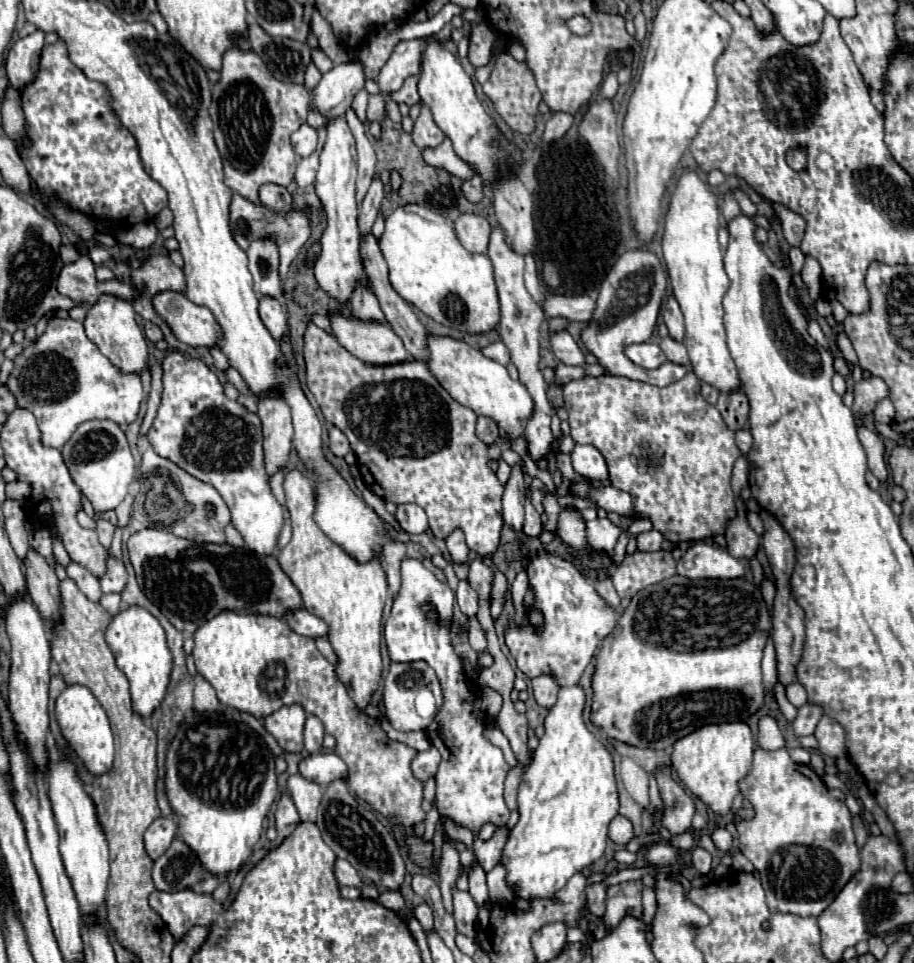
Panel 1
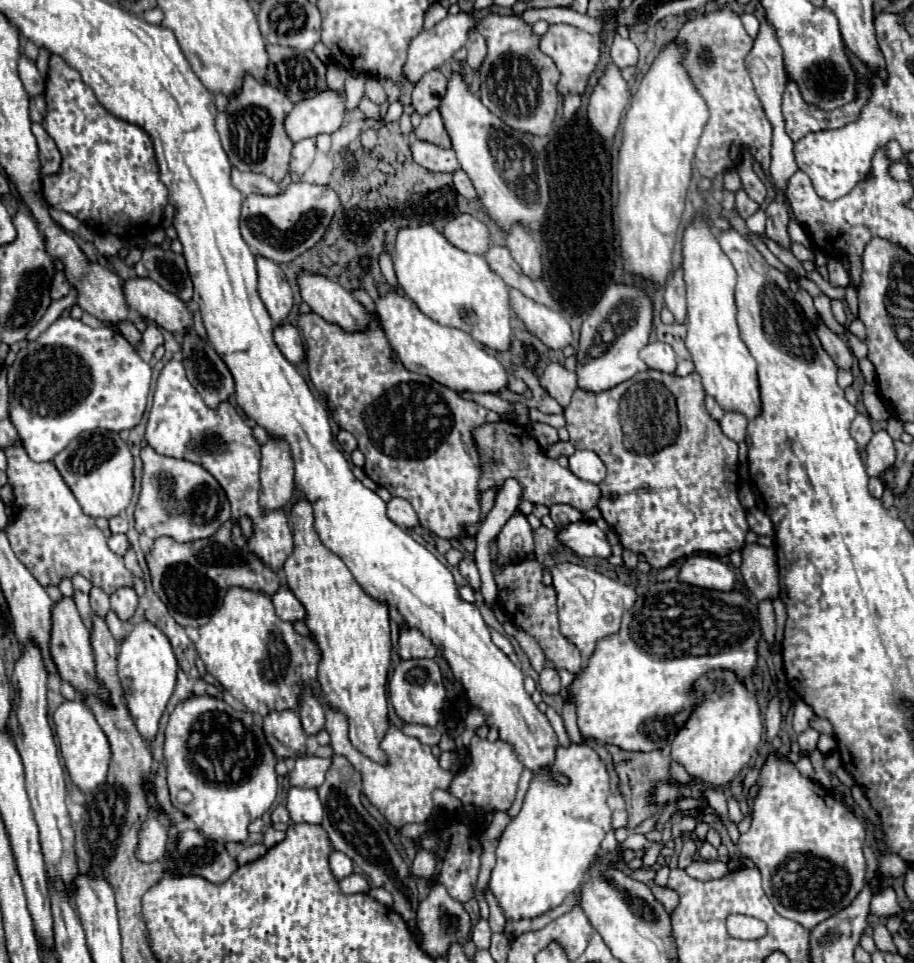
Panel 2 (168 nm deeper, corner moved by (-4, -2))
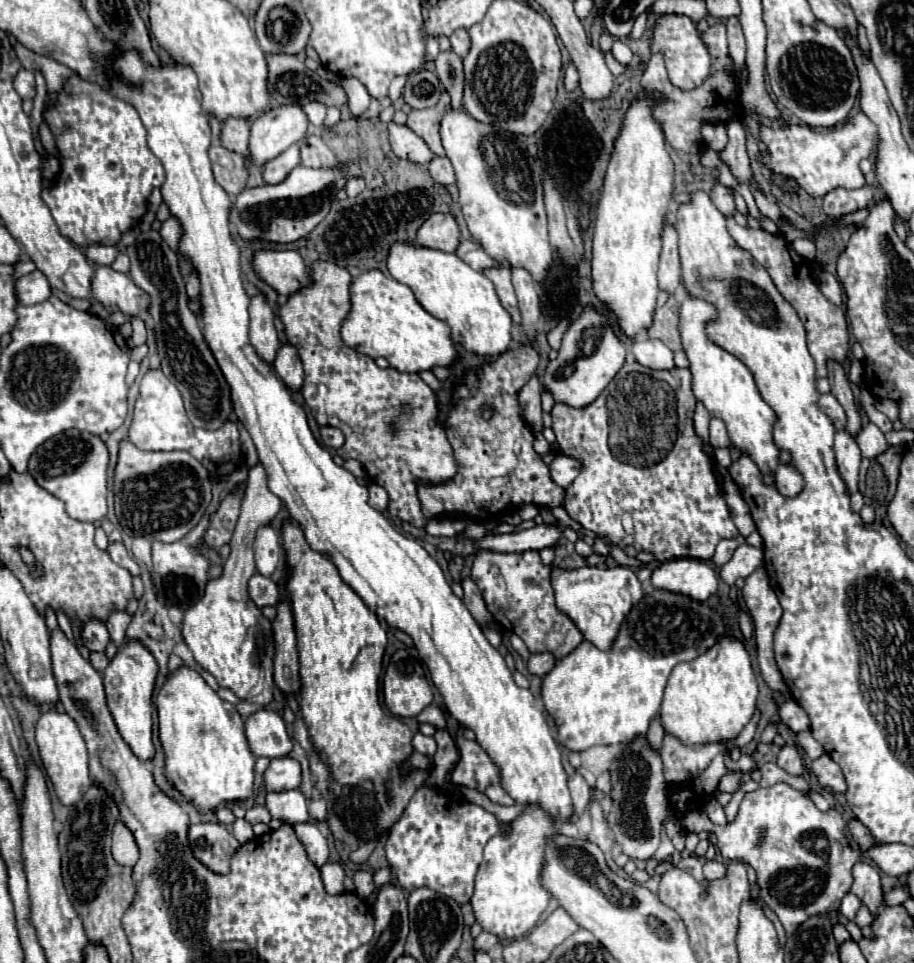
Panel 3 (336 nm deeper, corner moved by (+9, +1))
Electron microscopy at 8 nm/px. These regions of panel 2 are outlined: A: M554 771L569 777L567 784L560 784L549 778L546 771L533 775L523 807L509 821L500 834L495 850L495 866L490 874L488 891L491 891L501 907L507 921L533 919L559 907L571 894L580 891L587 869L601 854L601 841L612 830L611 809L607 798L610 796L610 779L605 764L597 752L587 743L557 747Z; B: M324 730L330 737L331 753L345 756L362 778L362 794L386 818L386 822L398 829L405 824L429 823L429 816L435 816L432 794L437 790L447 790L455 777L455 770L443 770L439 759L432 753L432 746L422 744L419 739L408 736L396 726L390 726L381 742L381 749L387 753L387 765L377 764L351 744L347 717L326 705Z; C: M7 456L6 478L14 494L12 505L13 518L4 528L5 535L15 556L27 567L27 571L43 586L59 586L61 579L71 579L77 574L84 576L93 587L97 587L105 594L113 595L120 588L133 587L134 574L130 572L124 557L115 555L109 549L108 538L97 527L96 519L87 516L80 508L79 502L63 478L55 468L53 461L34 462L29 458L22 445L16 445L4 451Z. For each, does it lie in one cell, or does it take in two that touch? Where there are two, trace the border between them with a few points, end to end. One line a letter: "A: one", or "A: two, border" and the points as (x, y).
A: one
B: one
C: one

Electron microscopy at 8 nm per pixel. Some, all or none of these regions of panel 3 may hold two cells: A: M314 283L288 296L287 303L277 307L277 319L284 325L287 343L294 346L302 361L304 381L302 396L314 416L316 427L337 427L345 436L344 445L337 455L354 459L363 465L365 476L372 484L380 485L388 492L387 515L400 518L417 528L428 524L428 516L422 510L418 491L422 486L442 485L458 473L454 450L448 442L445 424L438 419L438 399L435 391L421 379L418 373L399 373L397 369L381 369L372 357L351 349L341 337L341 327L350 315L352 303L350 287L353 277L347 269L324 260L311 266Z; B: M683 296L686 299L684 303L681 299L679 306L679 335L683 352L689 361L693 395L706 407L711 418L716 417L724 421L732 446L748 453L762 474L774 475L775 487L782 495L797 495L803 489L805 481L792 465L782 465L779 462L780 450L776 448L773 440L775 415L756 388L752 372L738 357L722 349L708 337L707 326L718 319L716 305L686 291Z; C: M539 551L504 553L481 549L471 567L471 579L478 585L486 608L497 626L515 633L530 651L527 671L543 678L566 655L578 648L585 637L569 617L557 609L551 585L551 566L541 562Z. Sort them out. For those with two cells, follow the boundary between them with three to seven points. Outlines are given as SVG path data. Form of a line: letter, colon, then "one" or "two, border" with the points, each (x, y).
A: one
B: one
C: two, border (531, 654), (549, 652), (556, 661)

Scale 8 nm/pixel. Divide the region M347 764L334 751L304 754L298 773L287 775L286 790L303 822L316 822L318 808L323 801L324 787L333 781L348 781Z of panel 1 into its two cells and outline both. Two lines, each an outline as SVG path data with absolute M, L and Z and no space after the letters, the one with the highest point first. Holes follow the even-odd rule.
M334 751L304 754L299 762L298 774L321 787L329 786L333 781L348 781L349 777L347 764Z
M298 773L287 775L286 779L289 779L289 782L285 788L299 812L300 820L315 823L319 805L323 801L324 787L310 782Z

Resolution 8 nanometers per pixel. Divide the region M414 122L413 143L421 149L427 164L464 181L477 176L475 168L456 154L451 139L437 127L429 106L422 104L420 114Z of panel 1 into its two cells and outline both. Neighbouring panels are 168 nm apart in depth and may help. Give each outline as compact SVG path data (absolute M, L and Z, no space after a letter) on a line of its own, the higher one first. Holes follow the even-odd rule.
M422 104L420 114L414 122L412 139L413 143L415 143L421 151L439 146L439 144L443 142L443 139L445 139L446 134L435 124L435 119L433 119L429 106Z
M448 137L435 148L423 149L422 154L427 164L443 169L461 180L470 180L477 176L475 168L456 154L453 143Z

